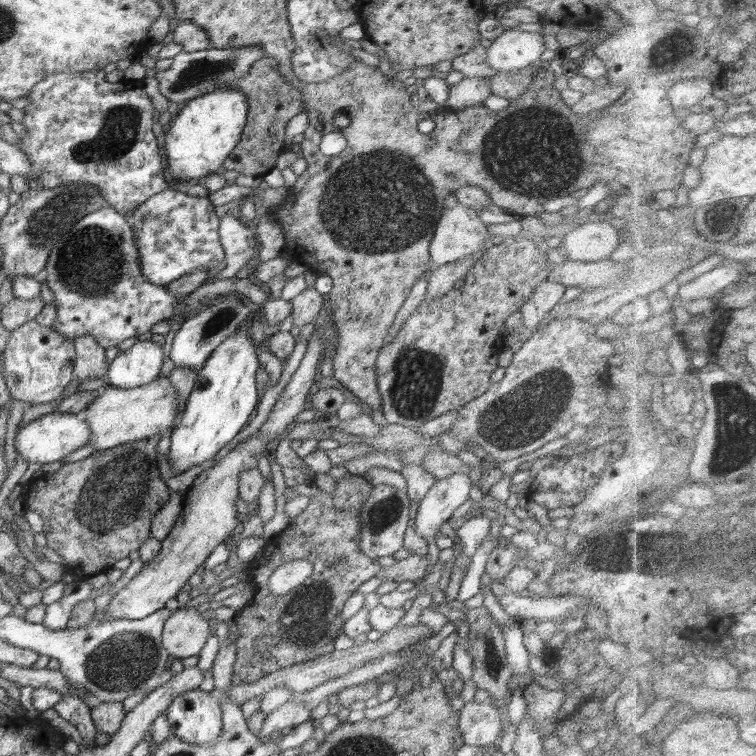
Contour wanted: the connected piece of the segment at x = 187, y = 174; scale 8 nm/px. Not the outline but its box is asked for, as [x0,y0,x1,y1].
[164,88,248,183]

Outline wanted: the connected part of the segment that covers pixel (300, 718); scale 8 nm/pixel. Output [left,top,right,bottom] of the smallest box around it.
[260,702,311,741]

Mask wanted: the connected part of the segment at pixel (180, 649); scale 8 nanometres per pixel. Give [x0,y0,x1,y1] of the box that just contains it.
[161,607,210,660]

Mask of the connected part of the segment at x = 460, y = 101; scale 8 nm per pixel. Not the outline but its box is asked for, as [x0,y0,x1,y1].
[445,76,492,109]

